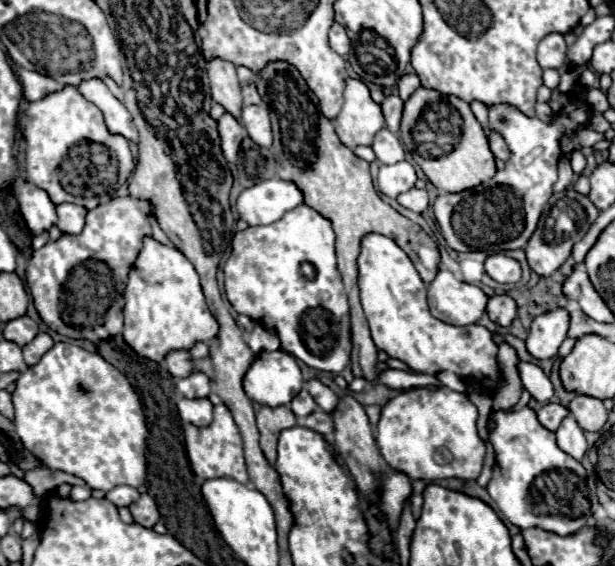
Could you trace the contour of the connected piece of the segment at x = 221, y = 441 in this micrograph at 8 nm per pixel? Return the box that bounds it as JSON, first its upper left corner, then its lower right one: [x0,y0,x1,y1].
[185,403,247,483]

